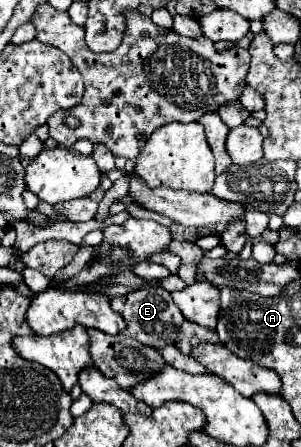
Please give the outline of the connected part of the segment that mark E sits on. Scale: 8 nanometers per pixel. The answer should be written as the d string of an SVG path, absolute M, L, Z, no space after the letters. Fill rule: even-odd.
M150 286L150 288L140 288L134 290L130 294L122 294L122 296L114 296L110 298L110 306L112 310L116 310L118 314L122 314L124 322L126 322L126 330L124 334L146 344L152 348L162 348L162 346L176 346L180 352L190 354L192 346L200 344L200 342L220 342L214 330L202 328L198 324L188 322L180 310L176 308L176 304L170 298L170 292L166 292L160 286Z

